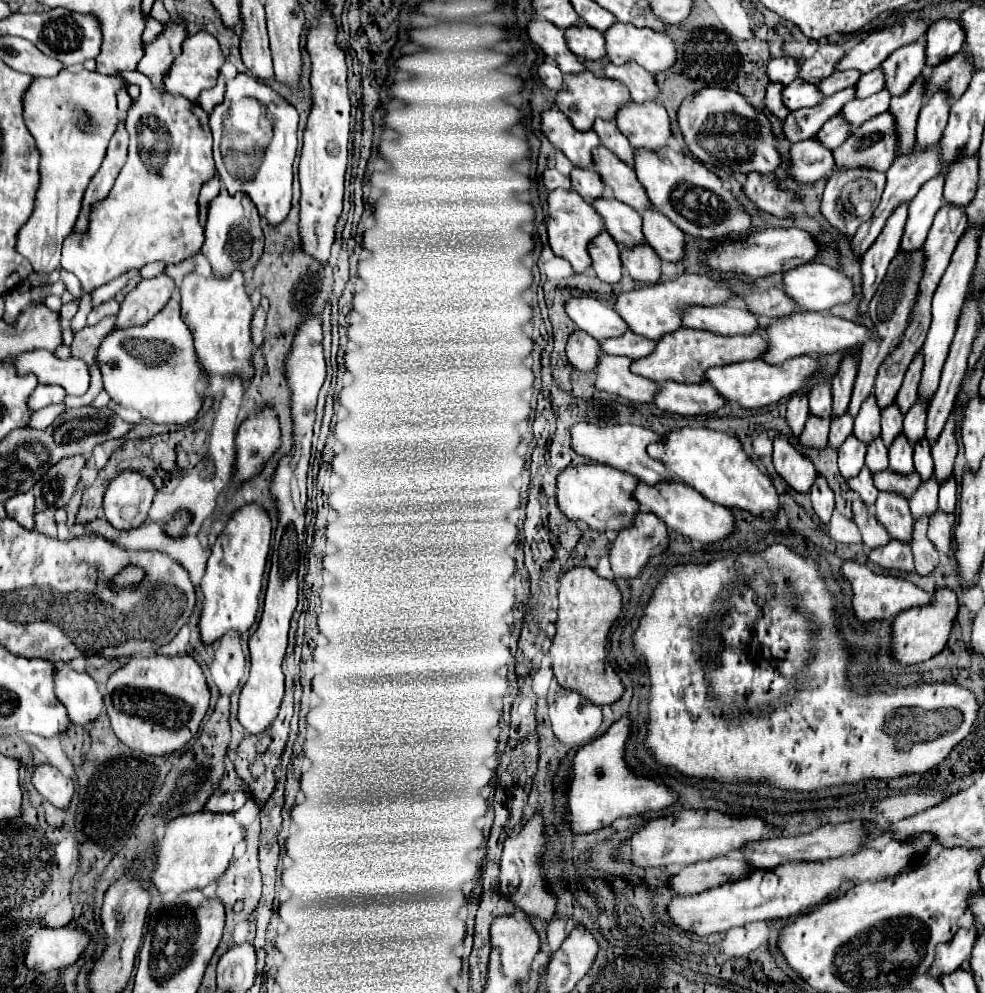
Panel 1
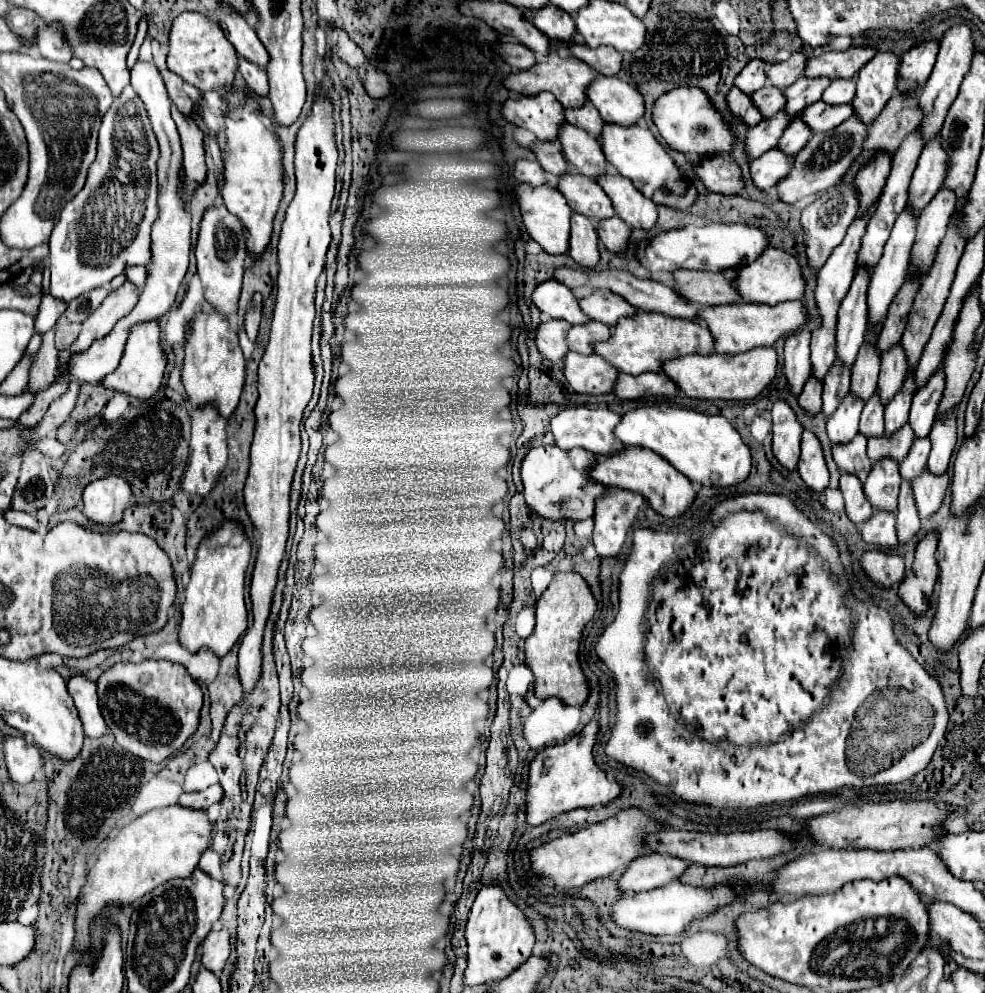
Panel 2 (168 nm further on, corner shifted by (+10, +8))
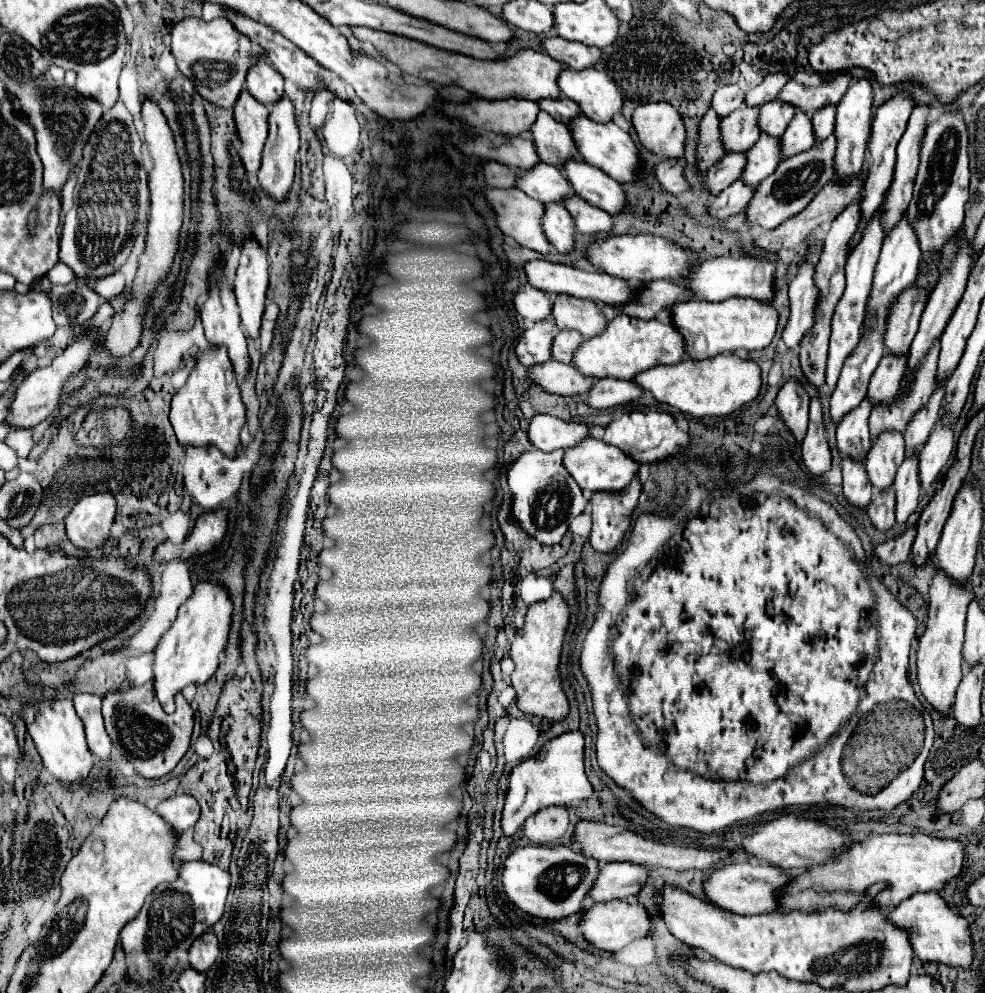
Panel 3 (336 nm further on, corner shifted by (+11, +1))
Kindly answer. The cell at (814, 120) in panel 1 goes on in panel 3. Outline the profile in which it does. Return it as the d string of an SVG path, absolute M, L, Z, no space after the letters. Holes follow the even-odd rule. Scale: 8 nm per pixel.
M735 152L735 154L727 154L723 160L719 160L715 166L709 168L707 172L707 188L713 194L719 194L723 188L731 186L735 180L739 180L743 176L743 168L747 164L747 156L745 152Z

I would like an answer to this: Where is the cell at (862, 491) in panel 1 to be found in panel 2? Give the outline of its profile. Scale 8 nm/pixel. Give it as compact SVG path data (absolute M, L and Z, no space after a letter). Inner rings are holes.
M856 433L856 437L852 441L834 445L832 455L834 455L836 465L842 471L852 473L862 481L864 481L864 477L868 477L868 469L872 467L872 461L866 455L866 435Z

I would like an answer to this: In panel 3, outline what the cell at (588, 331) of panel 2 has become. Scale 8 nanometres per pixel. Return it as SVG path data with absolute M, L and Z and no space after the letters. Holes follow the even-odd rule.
M559 330L553 340L553 360L571 364L571 356L575 354L575 348L579 348L579 344L583 344L583 340L585 338L579 336L579 332Z

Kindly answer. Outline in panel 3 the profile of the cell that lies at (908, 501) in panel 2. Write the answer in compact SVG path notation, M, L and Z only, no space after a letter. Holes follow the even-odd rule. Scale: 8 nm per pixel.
M917 456L903 460L895 478L895 496L897 496L897 524L905 526L907 518L917 510L919 504L919 474L917 474Z

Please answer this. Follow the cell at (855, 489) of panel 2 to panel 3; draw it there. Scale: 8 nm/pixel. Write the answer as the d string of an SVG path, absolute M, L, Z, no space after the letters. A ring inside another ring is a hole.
M845 458L841 462L843 468L843 494L847 498L847 502L855 508L867 508L871 504L871 496L873 496L873 486L867 478L867 472L863 468L863 462Z

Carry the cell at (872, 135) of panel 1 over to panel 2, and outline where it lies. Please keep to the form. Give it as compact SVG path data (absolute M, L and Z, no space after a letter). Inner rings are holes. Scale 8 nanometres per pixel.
M850 117L828 133L814 133L808 139L808 143L804 145L804 149L800 149L796 153L792 171L776 183L778 199L784 203L796 203L804 197L818 195L818 193L826 191L828 187L838 185L840 177L844 177L844 173L848 171L848 165L852 165L852 157L856 157L856 153L860 153L860 145L864 141L866 131L868 131L868 125L860 125L860 121L856 121L856 117Z

